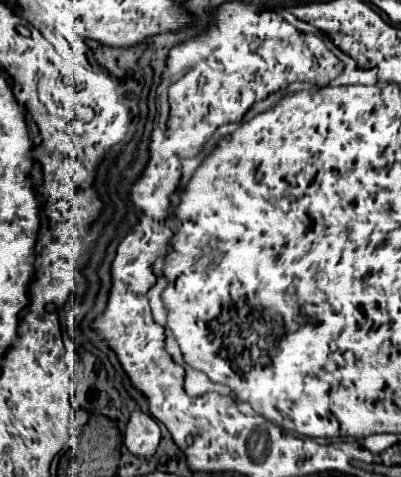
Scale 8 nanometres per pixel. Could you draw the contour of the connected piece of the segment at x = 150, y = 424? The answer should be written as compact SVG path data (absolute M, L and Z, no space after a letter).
M136 409L124 431L126 449L144 461L150 461L156 455L158 443L160 443L158 423L150 415Z

